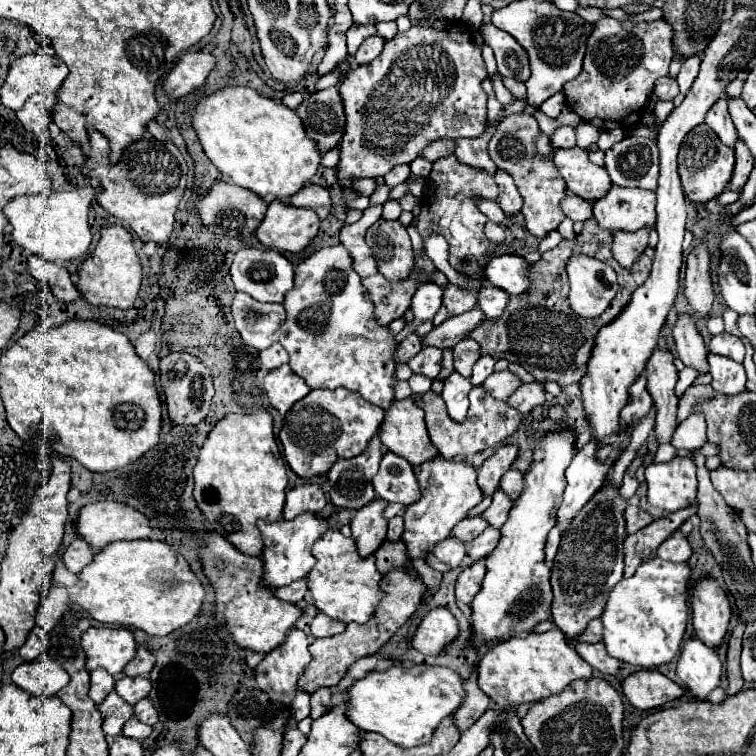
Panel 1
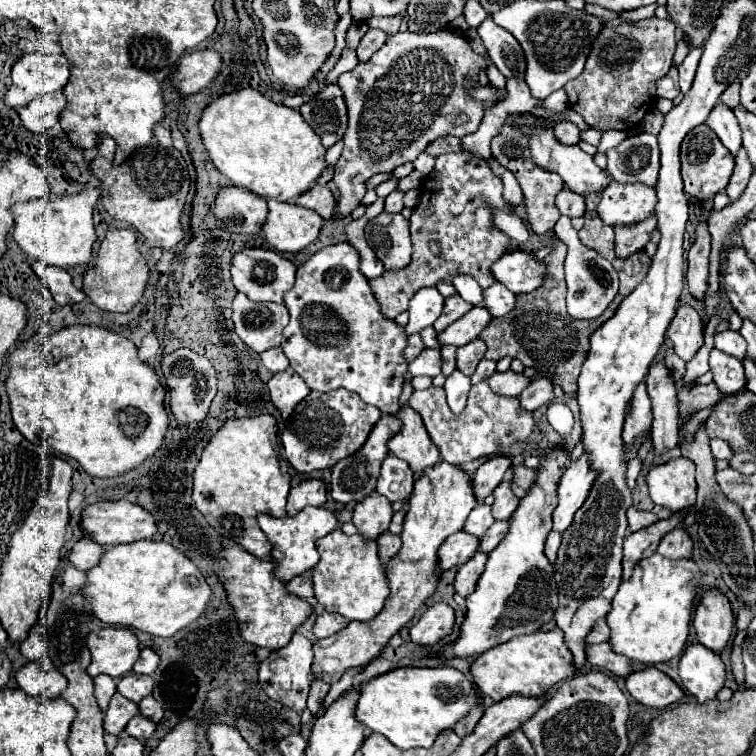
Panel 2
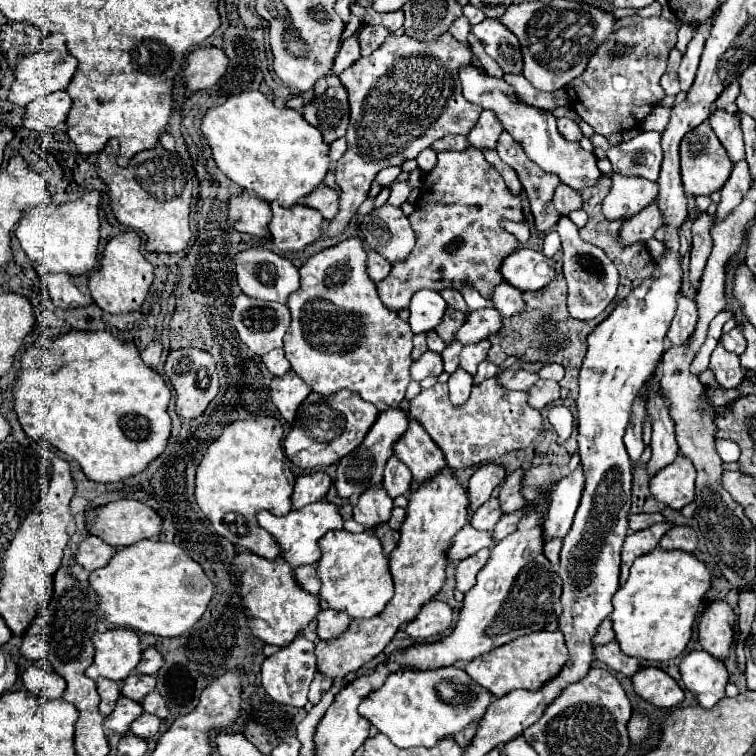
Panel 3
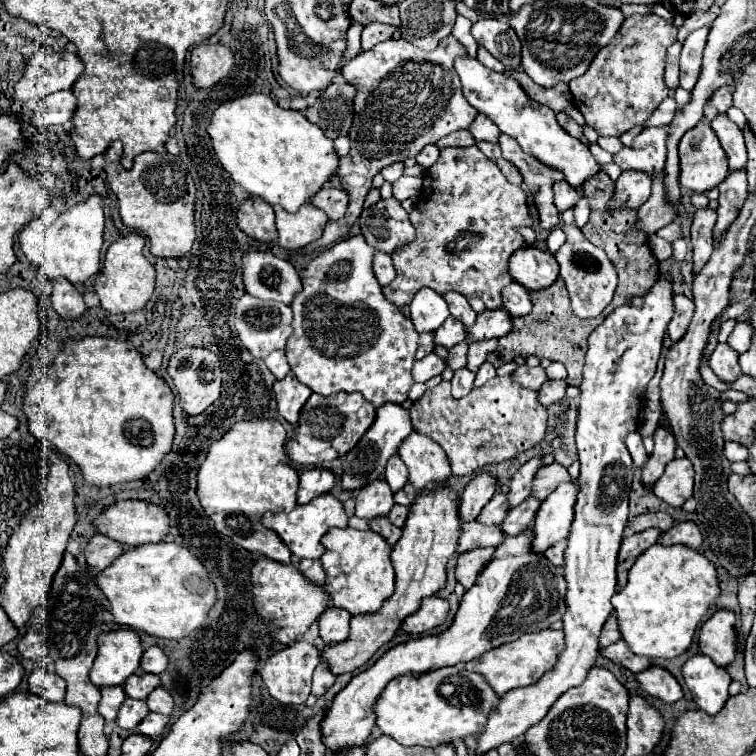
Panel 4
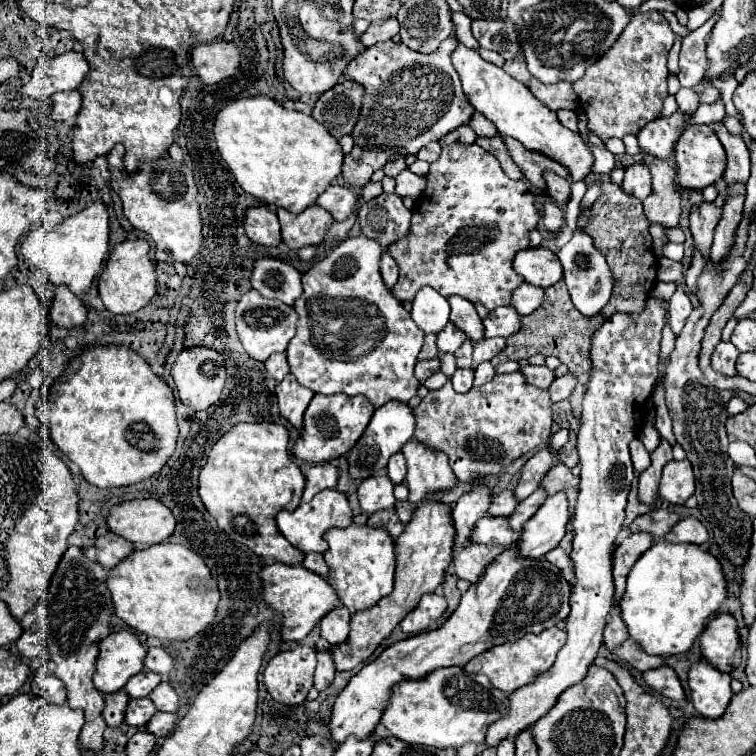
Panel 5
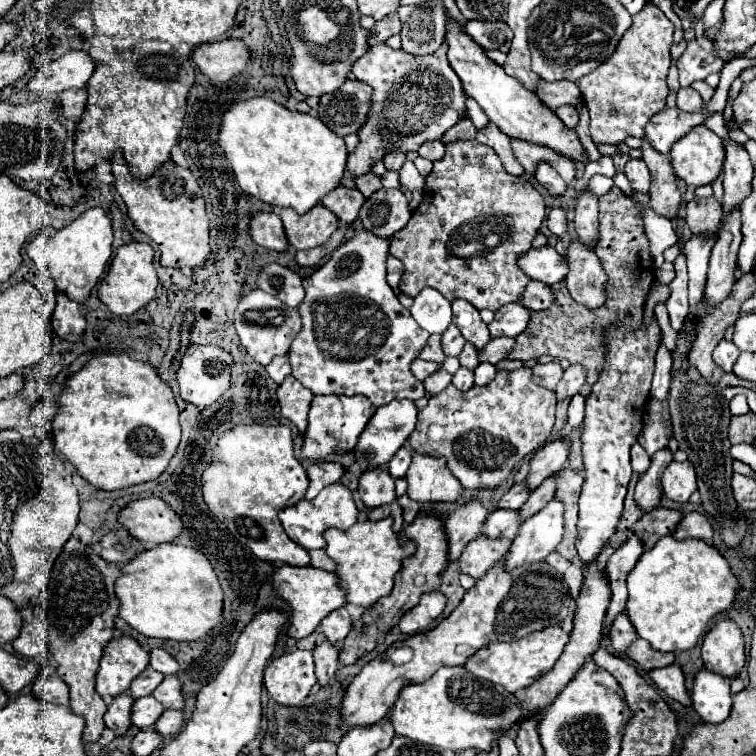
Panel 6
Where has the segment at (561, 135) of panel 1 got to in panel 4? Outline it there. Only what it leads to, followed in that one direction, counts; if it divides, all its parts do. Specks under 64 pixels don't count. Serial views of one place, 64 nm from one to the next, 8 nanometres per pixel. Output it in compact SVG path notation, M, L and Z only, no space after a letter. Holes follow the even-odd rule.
M560 112L558 114L558 124L570 134L570 136L574 136L574 138L582 138L582 126L578 126L572 118L568 118L564 112Z

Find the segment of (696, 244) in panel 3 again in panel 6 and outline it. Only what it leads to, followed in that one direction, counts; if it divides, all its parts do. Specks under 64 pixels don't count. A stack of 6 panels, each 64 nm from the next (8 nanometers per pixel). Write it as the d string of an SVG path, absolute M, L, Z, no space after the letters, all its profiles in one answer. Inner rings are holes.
M696 198L686 204L686 224L692 234L716 234L722 224L722 206L716 198Z

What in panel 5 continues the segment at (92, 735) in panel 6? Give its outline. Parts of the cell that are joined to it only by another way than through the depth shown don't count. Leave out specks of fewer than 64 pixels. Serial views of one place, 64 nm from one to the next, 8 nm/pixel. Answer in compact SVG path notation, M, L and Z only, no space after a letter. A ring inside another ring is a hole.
M68 546L62 556L50 586L42 598L46 608L46 650L56 662L56 676L66 684L68 706L80 708L84 712L84 726L80 732L80 744L86 750L100 752L104 748L106 722L102 718L104 698L92 684L94 664L98 658L98 644L110 634L110 616L114 614L114 604L106 588L108 568L102 568L94 558L88 558L80 548Z

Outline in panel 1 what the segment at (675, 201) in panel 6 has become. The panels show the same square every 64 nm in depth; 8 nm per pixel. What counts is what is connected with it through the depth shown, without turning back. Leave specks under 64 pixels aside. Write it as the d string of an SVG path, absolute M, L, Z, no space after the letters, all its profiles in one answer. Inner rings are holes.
M642 228L636 232L614 232L612 256L624 268L632 268L632 264L640 258L640 254L648 246L650 228Z

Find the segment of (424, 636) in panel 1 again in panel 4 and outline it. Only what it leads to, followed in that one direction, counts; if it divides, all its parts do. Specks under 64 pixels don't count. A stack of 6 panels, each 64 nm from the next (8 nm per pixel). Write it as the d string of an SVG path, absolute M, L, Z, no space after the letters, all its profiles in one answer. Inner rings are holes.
M438 596L426 598L422 602L420 610L402 622L402 630L410 636L424 636L430 630L442 626L446 622L448 612L450 612L450 608L448 608L446 600L442 600Z

